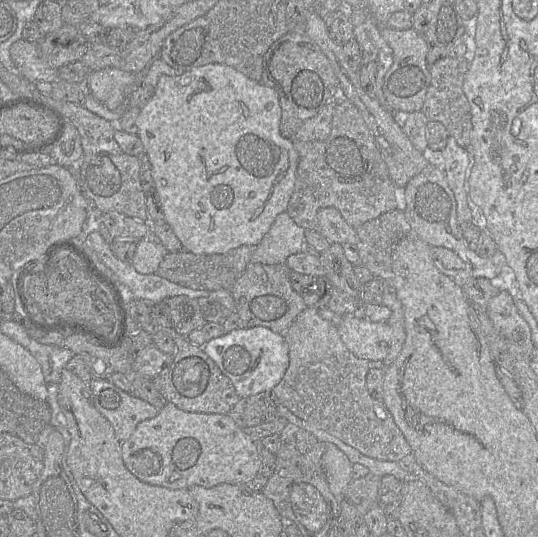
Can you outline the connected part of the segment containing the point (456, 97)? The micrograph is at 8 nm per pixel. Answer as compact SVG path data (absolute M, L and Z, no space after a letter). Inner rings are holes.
M443 57L430 67L430 85L428 87L422 112L428 121L437 121L444 125L457 144L467 149L471 142L471 108L463 92L463 81L468 70L469 63L465 59L455 57Z

